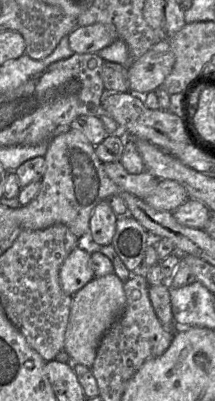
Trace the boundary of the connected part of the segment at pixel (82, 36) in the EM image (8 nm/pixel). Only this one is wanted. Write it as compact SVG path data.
M95 23L75 27L69 34L69 47L76 54L98 53L117 39L118 34L113 25Z

